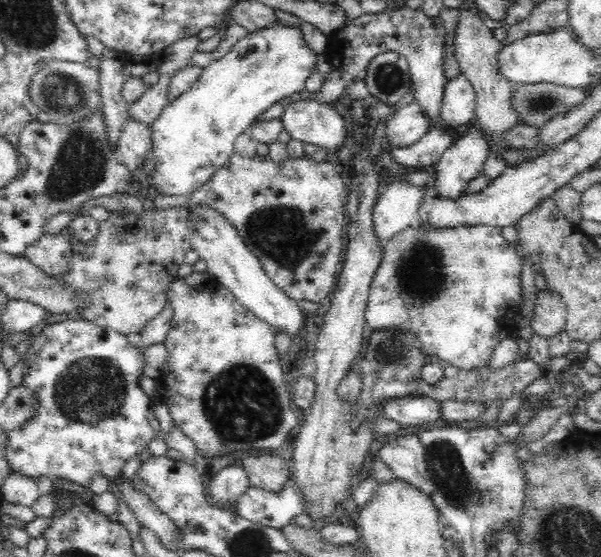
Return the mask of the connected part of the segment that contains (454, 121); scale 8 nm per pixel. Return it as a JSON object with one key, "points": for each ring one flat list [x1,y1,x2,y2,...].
{"points":[[464,74,447,79,443,90,439,126,453,129,468,124,471,118,475,118,476,97,471,81]]}

